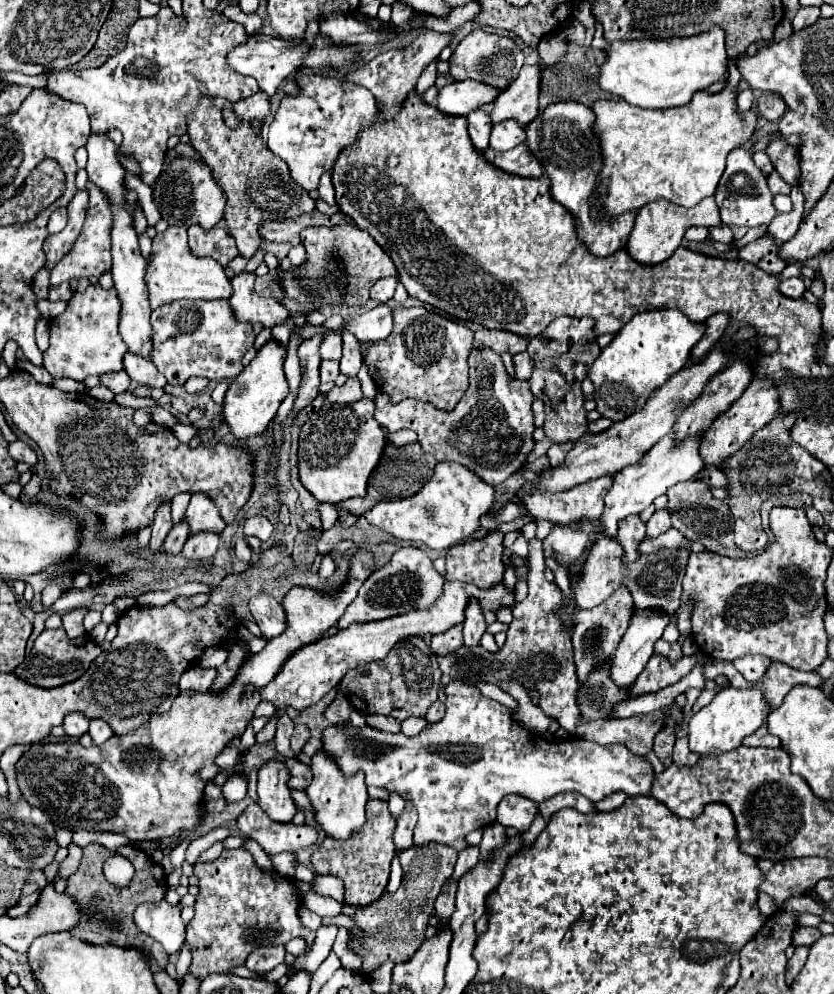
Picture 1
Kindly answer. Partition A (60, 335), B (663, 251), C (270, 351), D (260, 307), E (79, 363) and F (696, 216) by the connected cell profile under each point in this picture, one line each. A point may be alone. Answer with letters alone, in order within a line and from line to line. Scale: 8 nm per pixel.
A E
B F
C
D

